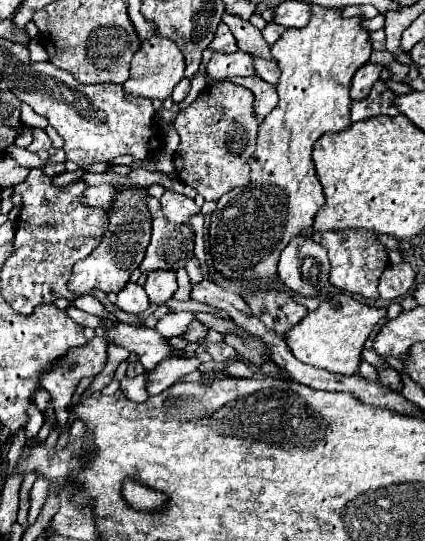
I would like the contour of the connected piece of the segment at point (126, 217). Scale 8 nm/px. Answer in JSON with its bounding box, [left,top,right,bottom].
[68,188,150,298]

